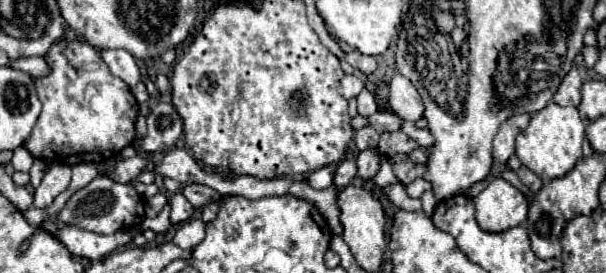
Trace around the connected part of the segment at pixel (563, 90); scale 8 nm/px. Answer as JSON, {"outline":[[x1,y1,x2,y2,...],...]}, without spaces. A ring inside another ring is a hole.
{"outline":[[573,67,565,75,565,79,561,81,561,85,559,85,553,101,557,105,573,105,573,107,577,107,579,101,581,101,581,87,583,87,583,79,581,79,579,71]]}

